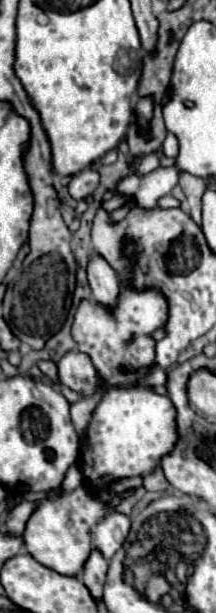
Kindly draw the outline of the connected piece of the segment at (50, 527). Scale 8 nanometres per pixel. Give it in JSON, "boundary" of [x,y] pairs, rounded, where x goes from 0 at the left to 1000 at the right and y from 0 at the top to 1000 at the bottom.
{"boundary":[[[356,794],[356,801],[264,811],[245,817],[208,817],[171,827],[171,834],[144,840],[116,866],[106,866],[106,879],[116,879],[116,896],[153,905],[162,915],[181,915],[190,922],[310,938],[310,941],[356,941],[384,931],[394,915],[421,905],[421,879],[412,879],[412,866],[431,863],[431,853],[449,853],[468,843],[486,843],[495,837],[532,834],[532,827],[616,804],[625,798],[588,798],[560,808],[523,811],[514,817],[440,817],[412,801],[394,801],[394,794]]]}

